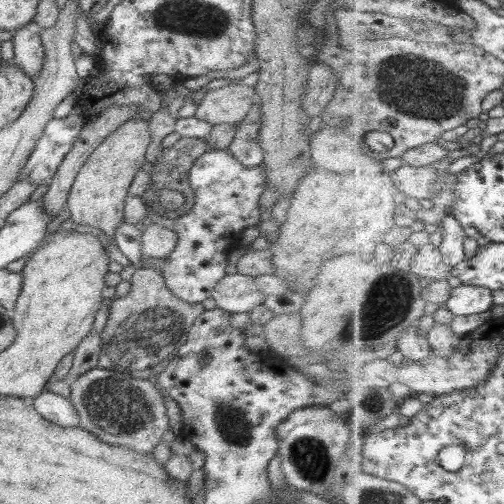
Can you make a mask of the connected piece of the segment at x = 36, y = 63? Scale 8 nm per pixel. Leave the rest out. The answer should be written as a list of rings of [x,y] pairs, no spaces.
[[[28,22],[25,26],[14,30],[10,39],[13,49],[13,63],[25,76],[33,78],[42,69],[44,48],[40,41],[41,27],[36,22]]]

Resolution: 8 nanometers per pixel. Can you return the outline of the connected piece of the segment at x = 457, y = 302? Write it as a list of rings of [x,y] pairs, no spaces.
[[[461,284],[454,288],[446,306],[454,316],[484,313],[493,306],[493,292],[485,287]]]

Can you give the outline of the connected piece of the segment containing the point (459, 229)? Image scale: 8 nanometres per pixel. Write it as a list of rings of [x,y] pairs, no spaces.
[[[451,214],[441,218],[441,223],[443,240],[439,247],[439,251],[443,252],[443,260],[445,260],[446,264],[455,268],[460,262],[465,260],[463,244],[465,244],[465,238],[467,238],[467,236],[463,229],[463,225]]]

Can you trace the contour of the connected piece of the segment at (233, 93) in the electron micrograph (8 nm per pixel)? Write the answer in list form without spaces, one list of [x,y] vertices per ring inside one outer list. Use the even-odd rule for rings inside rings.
[[[240,83],[202,92],[194,117],[213,124],[233,124],[241,122],[249,109],[257,103],[254,87]]]

